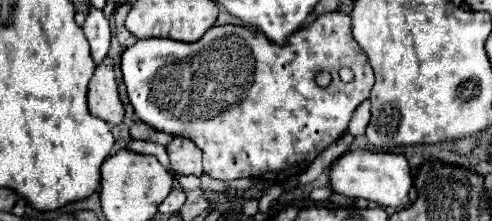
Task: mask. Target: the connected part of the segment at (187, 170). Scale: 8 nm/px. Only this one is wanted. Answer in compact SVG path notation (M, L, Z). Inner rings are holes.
M174 136L170 146L166 146L172 168L180 174L202 174L202 150L192 142L182 136Z

